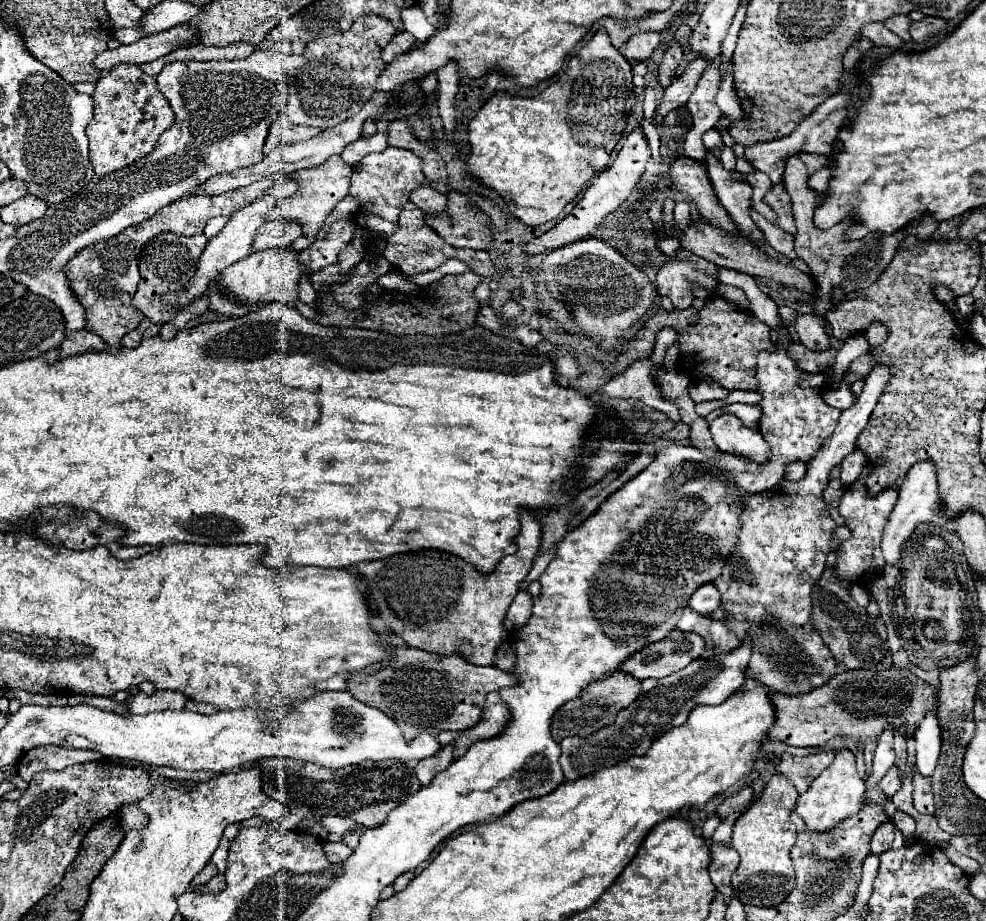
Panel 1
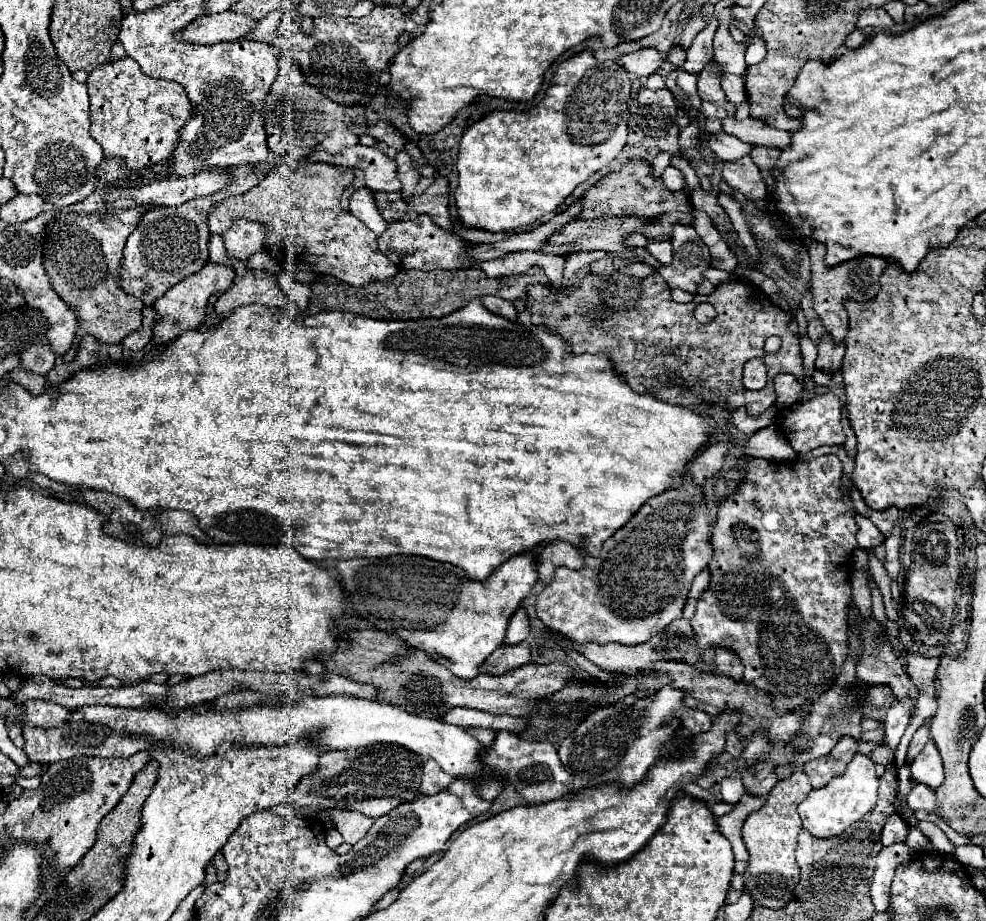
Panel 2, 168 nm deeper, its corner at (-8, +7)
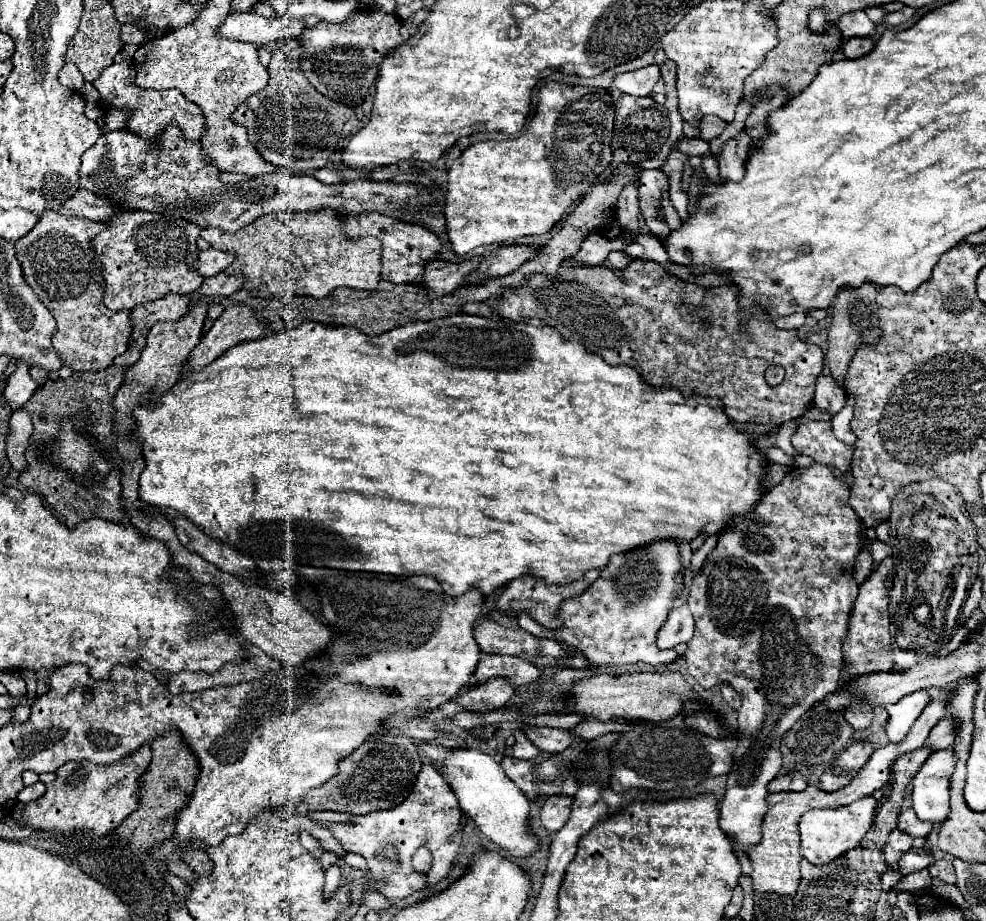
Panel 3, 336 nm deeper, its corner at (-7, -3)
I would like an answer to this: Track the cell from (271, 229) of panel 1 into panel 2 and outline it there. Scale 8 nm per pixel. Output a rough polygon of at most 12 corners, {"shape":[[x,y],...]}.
{"shape":[[233,221],[223,233],[229,259],[245,261],[265,249],[265,228]]}

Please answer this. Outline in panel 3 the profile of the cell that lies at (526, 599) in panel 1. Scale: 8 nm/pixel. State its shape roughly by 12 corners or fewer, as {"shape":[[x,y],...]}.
{"shape":[[484,653],[468,685],[506,677],[514,687],[542,671],[526,659]]}

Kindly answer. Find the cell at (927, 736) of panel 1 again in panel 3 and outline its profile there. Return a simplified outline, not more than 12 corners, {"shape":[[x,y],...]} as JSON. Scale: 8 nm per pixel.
{"shape":[[952,751],[932,753],[912,779],[922,821],[948,817]]}

